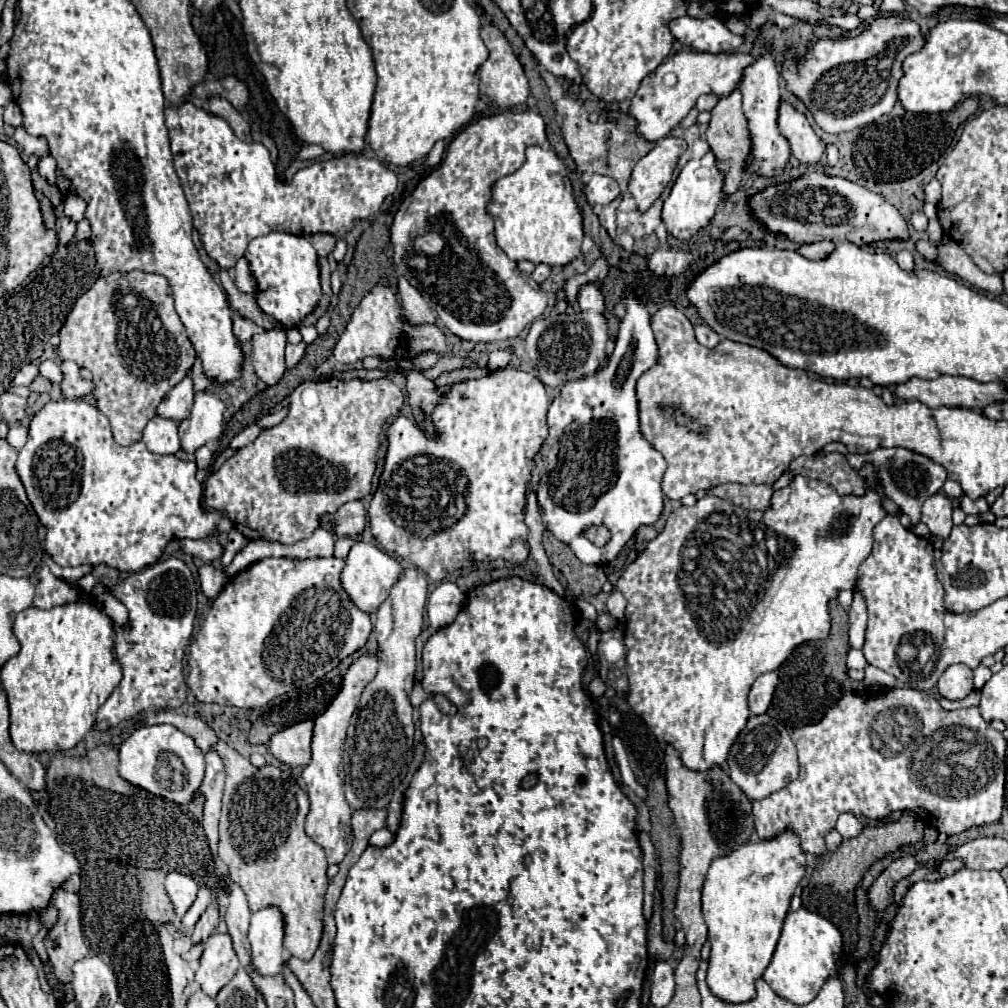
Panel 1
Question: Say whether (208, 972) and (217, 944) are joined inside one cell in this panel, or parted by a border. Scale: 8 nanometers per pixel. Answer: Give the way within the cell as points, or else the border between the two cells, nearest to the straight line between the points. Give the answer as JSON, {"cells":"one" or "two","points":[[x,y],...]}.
{"cells":"one","points":[[213,958]]}

